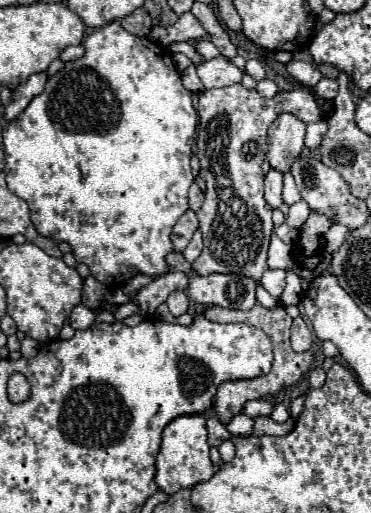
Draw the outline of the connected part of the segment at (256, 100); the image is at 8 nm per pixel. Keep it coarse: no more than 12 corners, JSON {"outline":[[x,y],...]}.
{"outline":[[306,89],[198,99],[198,275],[262,275],[274,225],[266,131],[322,121]]}

